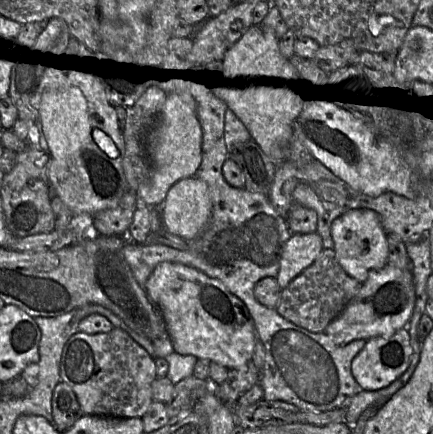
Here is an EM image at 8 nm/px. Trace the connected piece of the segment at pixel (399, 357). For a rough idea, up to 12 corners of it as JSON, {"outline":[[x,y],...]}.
{"outline":[[406,328],[374,337],[351,363],[364,391],[388,387],[409,367]]}

